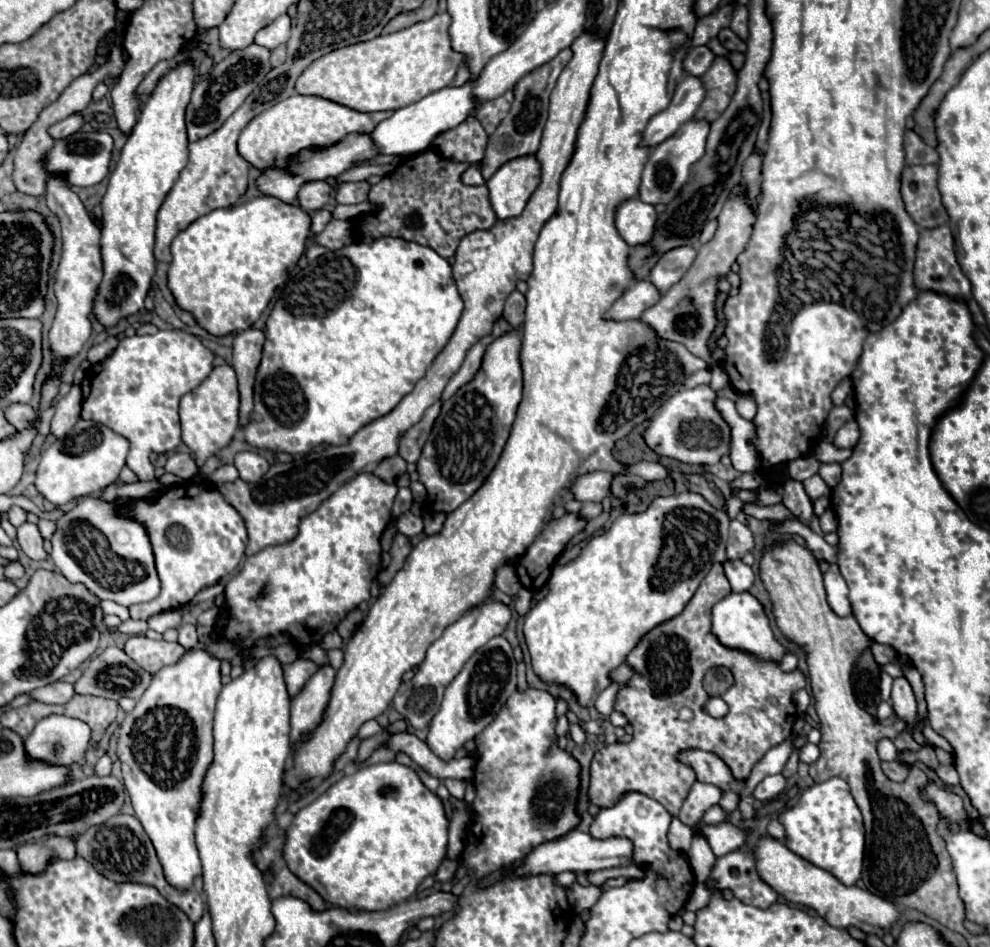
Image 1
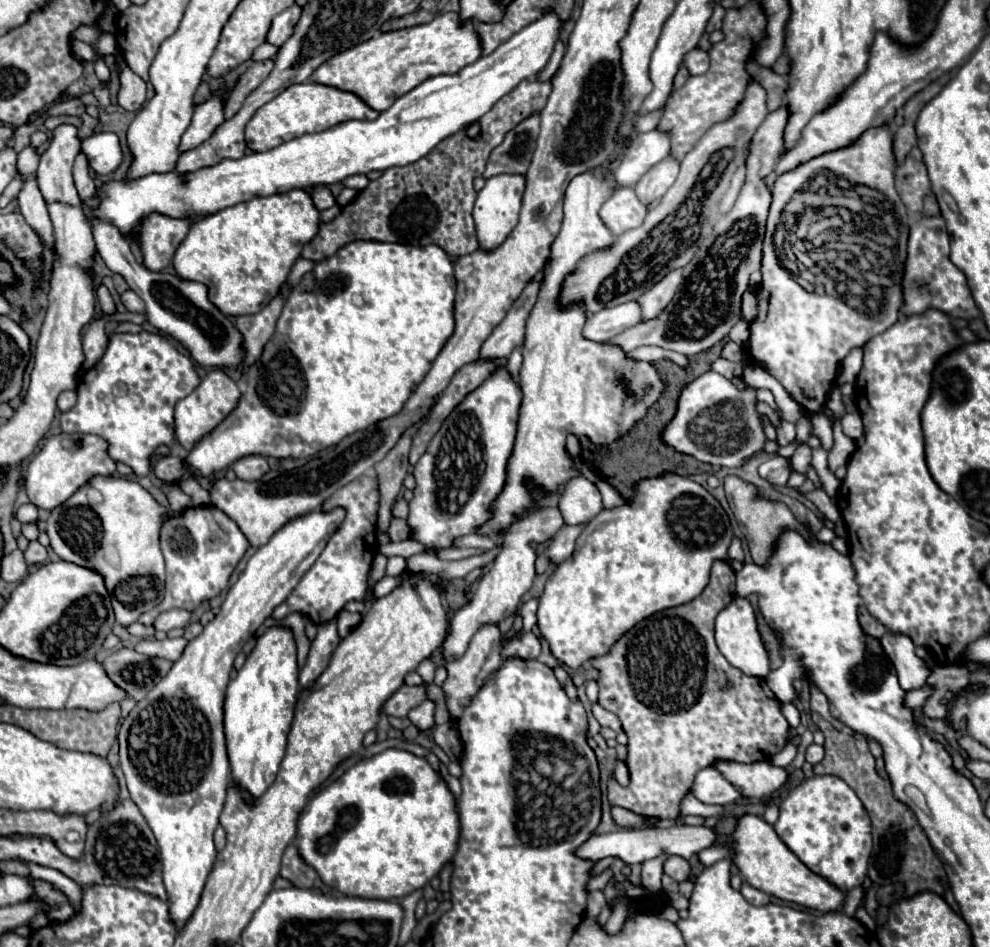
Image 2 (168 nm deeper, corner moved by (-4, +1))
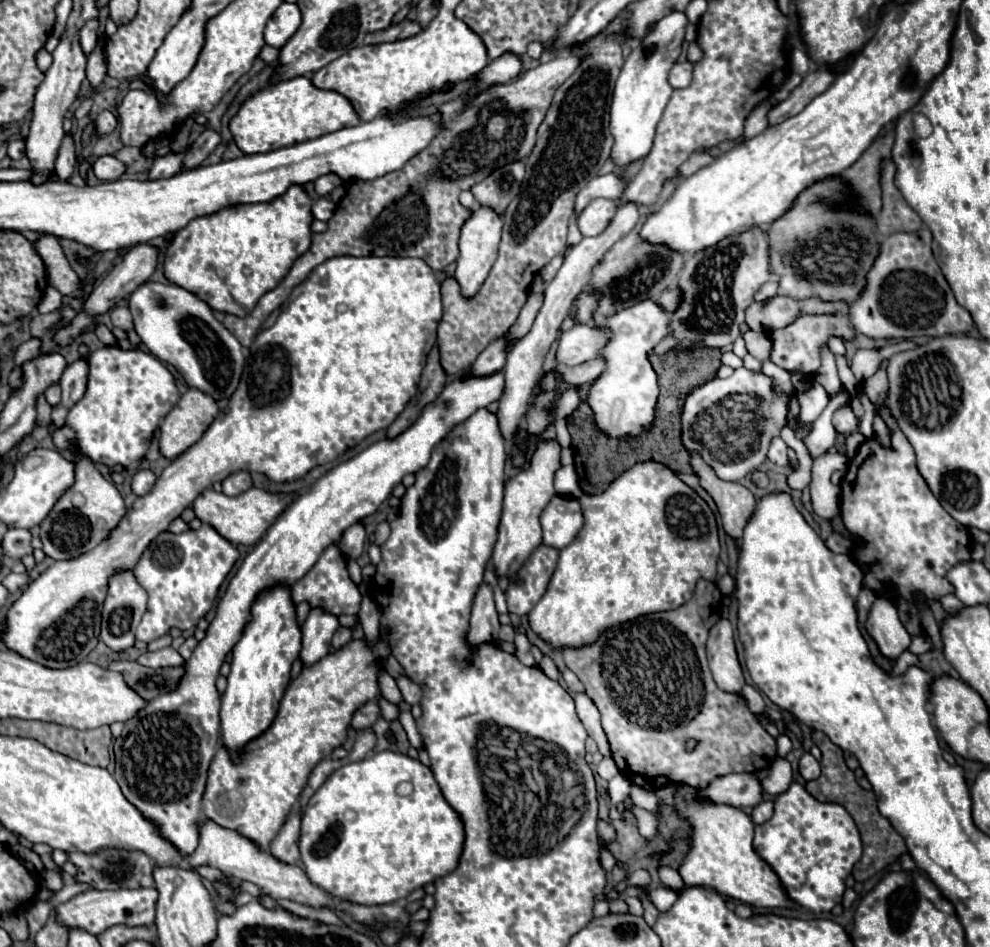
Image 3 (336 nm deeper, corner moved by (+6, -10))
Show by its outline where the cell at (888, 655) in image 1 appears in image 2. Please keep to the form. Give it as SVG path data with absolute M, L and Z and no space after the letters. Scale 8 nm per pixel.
M886 630L884 636L880 638L880 642L882 642L884 652L892 660L892 664L896 666L898 680L904 690L914 690L914 688L920 688L926 684L926 680L932 672L928 664L932 664L934 660L932 658L926 658L926 660L918 658L910 636Z

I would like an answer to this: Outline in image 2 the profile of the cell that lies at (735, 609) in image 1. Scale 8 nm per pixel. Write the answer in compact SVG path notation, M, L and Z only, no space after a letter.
M734 598L716 618L716 644L724 658L738 670L742 670L746 676L756 676L756 678L766 678L770 668L768 668L768 652L762 644L758 626L756 626L756 616L754 608L746 598Z

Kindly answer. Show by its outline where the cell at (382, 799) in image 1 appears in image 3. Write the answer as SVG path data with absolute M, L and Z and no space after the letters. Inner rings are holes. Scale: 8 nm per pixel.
M382 751L382 753L374 753L372 757L368 759L362 759L358 763L348 763L344 767L340 767L338 771L334 771L326 783L314 793L314 797L308 801L306 809L302 811L302 831L300 831L300 841L298 841L298 847L300 847L300 861L302 861L302 869L306 871L308 879L318 885L320 889L324 889L326 893L330 893L332 897L336 899L342 899L342 901L350 901L350 903L358 903L358 905L388 905L388 903L396 903L400 899L406 899L408 893L412 893L414 889L420 889L424 887L426 883L432 883L434 879L438 877L444 877L448 875L450 871L454 871L454 867L458 865L458 857L460 857L460 851L462 851L462 843L464 843L464 827L462 827L462 821L458 817L458 813L446 803L432 771L428 767L424 767L420 761L416 759L410 759L408 755L402 755L402 753L396 753L396 751ZM400 783L412 783L414 791L406 797L400 797L396 793L396 787Z

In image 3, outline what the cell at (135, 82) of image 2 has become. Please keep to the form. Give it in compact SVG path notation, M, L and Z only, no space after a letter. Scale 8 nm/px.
M102 111L102 113L96 117L96 131L98 131L100 135L112 133L116 127L118 127L118 117L116 117L112 111Z

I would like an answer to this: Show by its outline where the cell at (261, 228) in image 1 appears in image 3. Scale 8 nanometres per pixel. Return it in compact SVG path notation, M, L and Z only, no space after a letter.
M290 187L272 203L238 205L210 217L198 217L178 231L166 249L164 277L198 295L214 311L246 317L258 299L284 279L294 259L308 251L310 205L312 201L302 187Z

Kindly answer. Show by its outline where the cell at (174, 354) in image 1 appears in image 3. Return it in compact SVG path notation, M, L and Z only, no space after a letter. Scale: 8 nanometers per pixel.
M104 345L92 351L88 357L88 365L90 365L90 375L88 375L86 393L68 411L64 425L58 429L52 429L54 447L68 451L76 457L88 457L94 463L102 463L106 467L122 465L126 471L136 471L142 459L146 457L146 451L154 439L154 431L158 423L180 399L174 375L154 355L144 351L126 351L116 345Z

